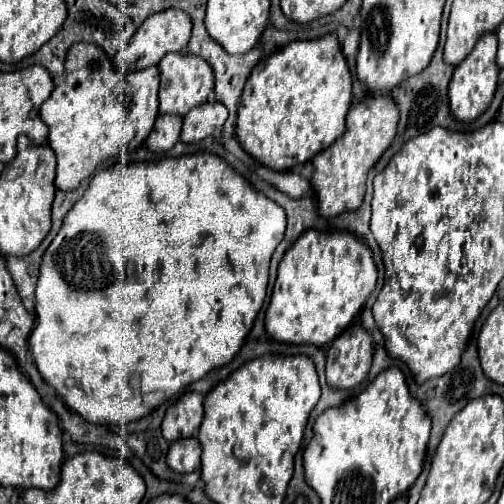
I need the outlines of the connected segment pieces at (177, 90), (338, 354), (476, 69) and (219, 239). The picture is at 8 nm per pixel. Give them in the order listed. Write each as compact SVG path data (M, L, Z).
M175 52L163 56L159 62L161 86L159 86L159 114L185 116L191 108L207 102L213 94L213 70L211 66L189 52Z
M351 324L327 348L327 384L333 388L357 386L371 368L373 338L361 324Z
M489 32L483 34L477 40L475 48L469 52L469 56L455 66L455 74L449 82L449 106L457 120L473 122L491 104L497 88L497 76L499 76L499 68L495 66L495 54L497 54L497 38L493 32Z
M197 152L197 154L187 154L187 156L179 156L179 158L165 158L165 160L157 160L157 162L116 163L111 166L111 168L107 168L107 170L97 172L97 174L93 176L89 188L85 190L85 194L83 194L83 196L75 202L75 206L67 212L61 230L57 232L57 236L53 238L53 242L49 244L49 248L45 250L43 260L41 260L39 282L37 282L37 292L35 292L35 312L37 312L37 320L35 320L35 328L33 328L31 336L29 336L29 350L31 350L31 354L33 354L33 360L35 360L35 364L37 364L39 374L43 376L43 380L45 380L49 386L53 386L53 388L57 390L57 394L63 396L65 404L67 404L71 410L75 410L77 414L81 414L87 422L93 422L93 424L101 424L101 422L127 424L127 422L131 422L131 420L143 418L143 416L149 414L155 406L159 406L159 404L155 404L155 402L153 402L153 404L147 404L147 402L149 402L149 400L147 400L147 394L153 394L153 392L159 392L159 390L161 390L161 394L167 394L167 398L161 398L159 402L169 400L173 394L184 391L189 384L193 384L195 380L203 378L209 370L219 368L219 366L231 362L231 358L239 352L239 348L241 348L245 336L247 336L247 334L251 332L251 328L253 328L253 320L255 320L259 308L263 306L265 292L267 292L267 280L269 280L269 260L271 260L271 254L273 254L273 250L277 248L277 244L283 240L283 234L285 234L285 210L283 210L281 206L277 206L273 200L269 200L269 198L267 198L263 192L259 192L255 186L251 186L237 170L231 170L231 166L229 166L225 160L221 160L221 158L213 156L213 154Z

